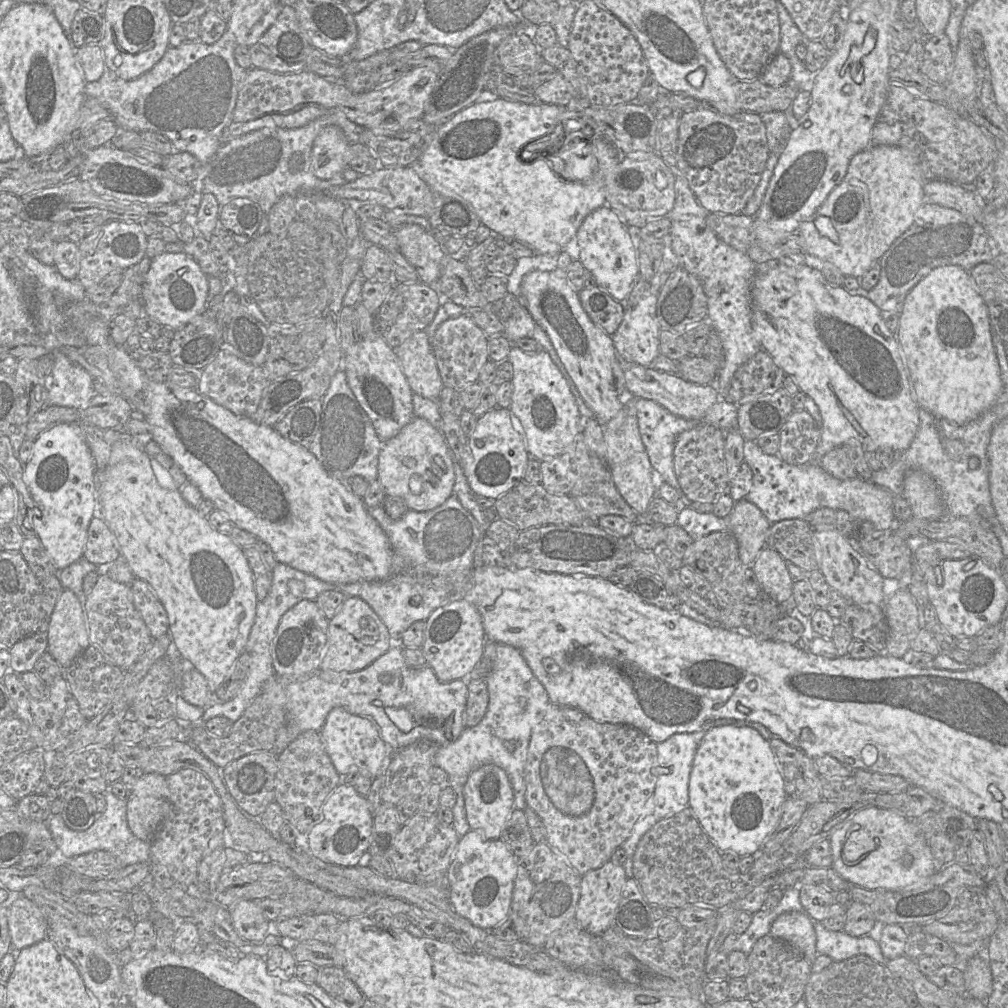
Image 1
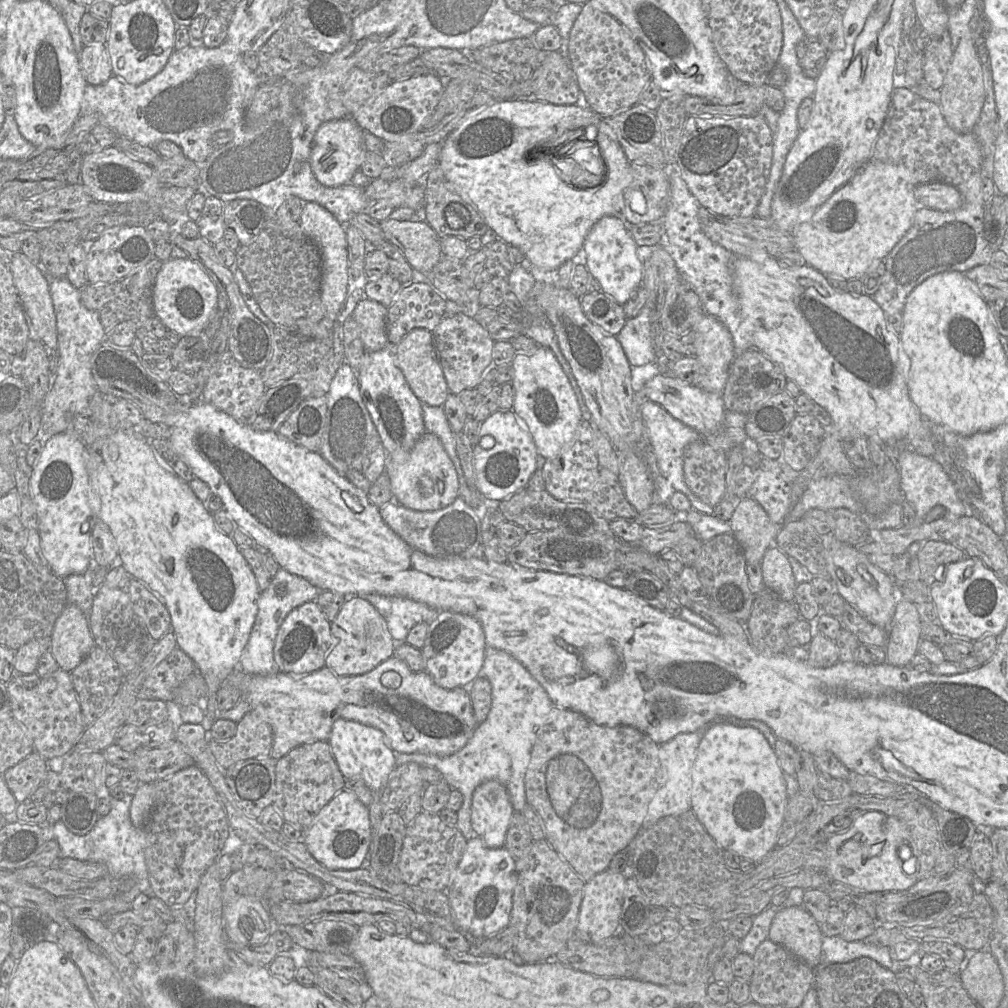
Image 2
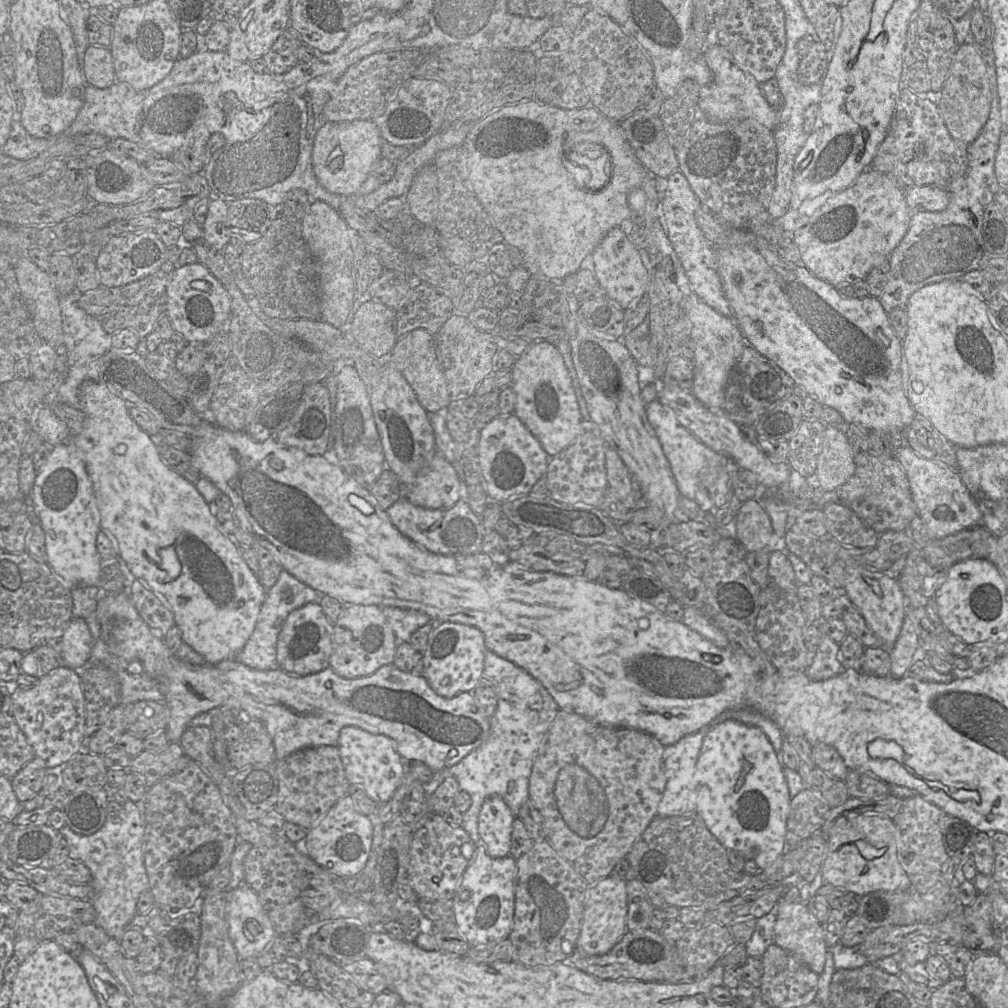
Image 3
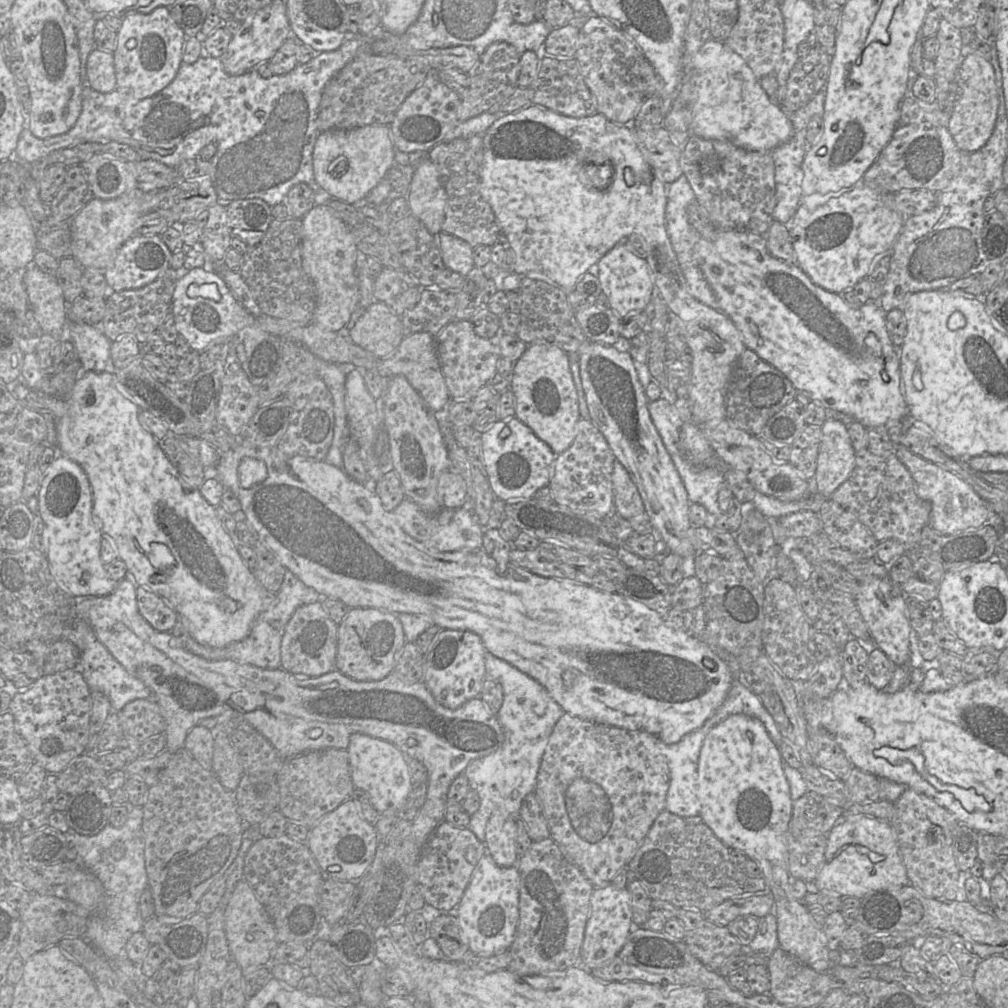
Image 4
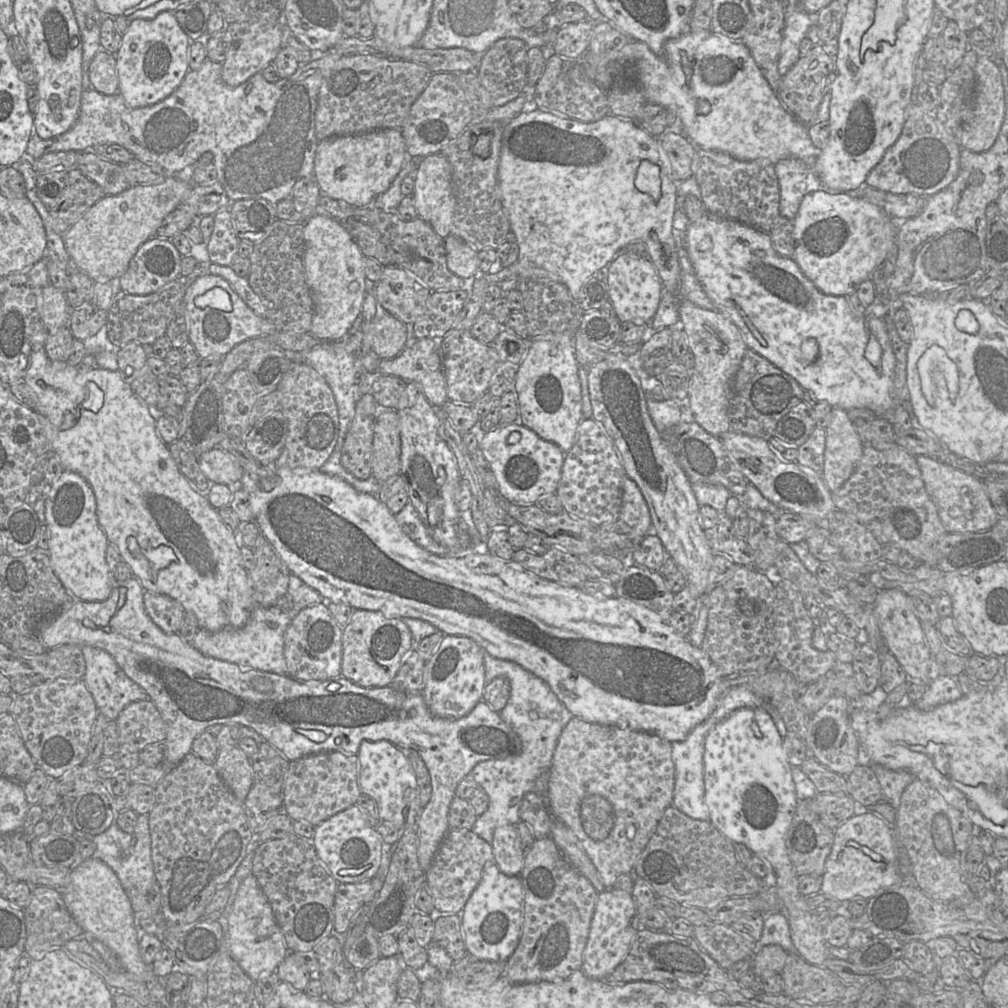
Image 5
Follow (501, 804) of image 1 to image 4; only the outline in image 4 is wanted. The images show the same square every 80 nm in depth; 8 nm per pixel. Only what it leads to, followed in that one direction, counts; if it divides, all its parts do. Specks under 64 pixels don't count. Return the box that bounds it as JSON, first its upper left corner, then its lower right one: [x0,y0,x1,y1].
[484,812,519,866]

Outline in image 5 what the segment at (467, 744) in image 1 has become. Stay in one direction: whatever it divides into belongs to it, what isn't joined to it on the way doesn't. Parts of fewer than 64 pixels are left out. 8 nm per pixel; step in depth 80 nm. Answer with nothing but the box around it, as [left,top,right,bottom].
[470,651,574,844]

